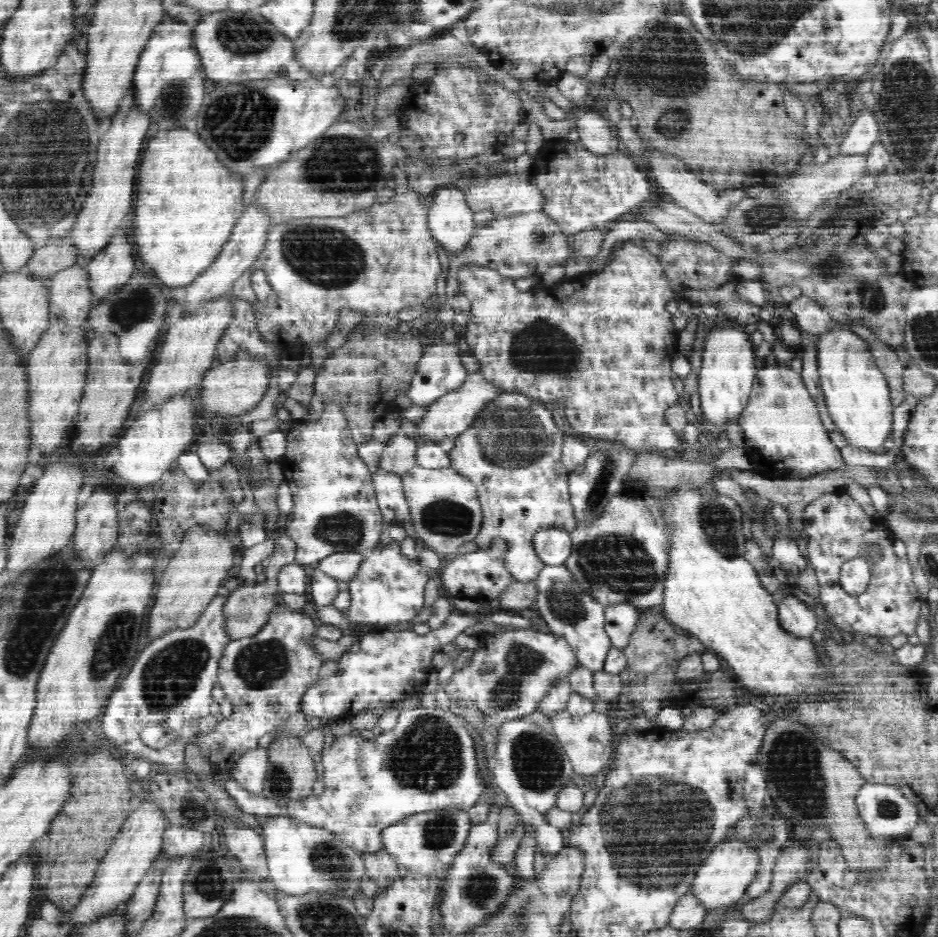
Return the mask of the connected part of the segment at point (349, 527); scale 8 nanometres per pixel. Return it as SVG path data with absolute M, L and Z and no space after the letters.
M328 401L316 422L308 419L296 421L287 433L287 448L282 456L284 480L293 496L292 520L285 523L285 534L297 545L294 562L304 565L318 564L320 560L338 552L354 550L364 557L380 543L383 515L377 503L373 473L358 455L358 443L353 441L342 405Z

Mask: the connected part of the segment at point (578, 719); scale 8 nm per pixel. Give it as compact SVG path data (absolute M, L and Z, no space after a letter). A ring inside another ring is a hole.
M567 710L562 711L553 719L553 733L563 744L564 751L571 760L574 772L582 776L594 776L596 772L602 772L606 764L612 761L612 752L614 752L615 728L612 728L612 722L606 713L592 711L584 715L570 714Z

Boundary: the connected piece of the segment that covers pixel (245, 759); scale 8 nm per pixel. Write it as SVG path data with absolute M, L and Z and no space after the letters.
M256 747L245 752L230 770L232 777L244 790L254 795L262 795L269 767L268 758L268 749L264 747Z

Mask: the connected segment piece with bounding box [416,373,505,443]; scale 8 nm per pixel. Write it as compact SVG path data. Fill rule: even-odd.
M470 373L460 388L447 392L436 402L428 405L422 421L416 424L418 434L424 443L440 443L446 437L456 439L459 434L470 428L470 424L486 406L496 402L504 394L504 389L495 385L493 381L486 380L486 377L478 373Z

